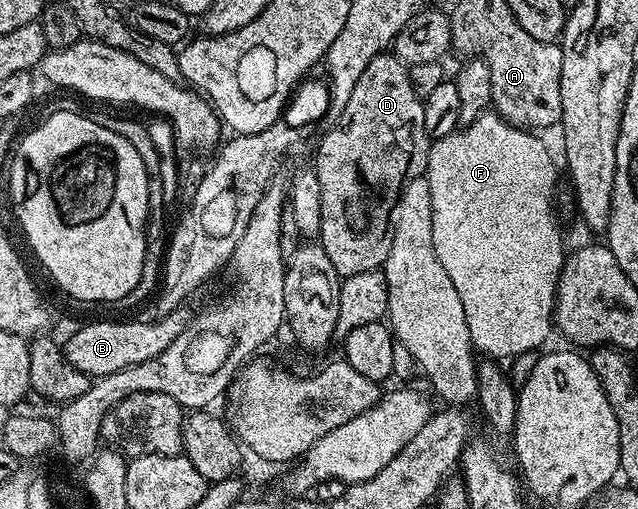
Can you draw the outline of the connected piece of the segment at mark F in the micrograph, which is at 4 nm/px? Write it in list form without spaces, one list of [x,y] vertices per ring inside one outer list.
[[[487,113],[487,114],[484,114],[484,115],[481,115],[481,117],[479,117],[479,119],[477,119],[477,120],[476,120],[476,121],[472,121],[472,122],[471,122],[471,123],[468,123],[468,124],[465,124],[465,126],[463,126],[463,127],[462,127],[462,128],[461,128],[461,129],[459,129],[459,130],[456,130],[456,131],[454,131],[454,132],[452,132],[452,133],[451,133],[451,134],[450,134],[450,135],[446,135],[446,136],[445,136],[445,137],[443,137],[443,139],[435,139],[435,140],[433,140],[433,142],[431,142],[431,145],[430,145],[430,164],[429,164],[429,165],[427,165],[427,167],[426,167],[426,174],[425,174],[425,176],[424,176],[424,177],[425,177],[425,178],[426,178],[426,179],[427,179],[427,180],[428,180],[428,181],[429,181],[429,183],[430,183],[430,192],[431,192],[431,193],[432,193],[432,245],[433,245],[433,246],[434,246],[434,252],[435,252],[435,253],[436,253],[436,257],[437,257],[437,258],[438,258],[438,260],[439,260],[439,261],[440,261],[440,265],[444,265],[444,273],[448,273],[448,277],[449,277],[449,278],[450,278],[450,280],[452,280],[452,285],[456,285],[456,294],[458,294],[458,296],[460,296],[460,305],[464,305],[464,317],[468,317],[468,333],[469,333],[469,334],[470,334],[470,339],[471,339],[471,340],[472,340],[472,341],[473,341],[473,342],[474,342],[474,345],[475,345],[475,348],[477,348],[477,350],[478,350],[478,351],[479,351],[479,352],[481,352],[481,354],[482,354],[482,355],[483,355],[483,356],[486,356],[486,357],[489,357],[489,358],[491,358],[491,359],[493,359],[493,360],[495,360],[495,361],[503,361],[503,360],[502,360],[502,359],[506,359],[506,361],[510,361],[510,360],[513,360],[513,359],[514,359],[514,357],[515,357],[515,356],[517,356],[517,355],[520,355],[520,354],[524,354],[524,353],[526,353],[526,352],[528,352],[528,351],[538,351],[538,350],[539,350],[539,348],[541,348],[541,346],[540,346],[540,345],[541,345],[541,343],[542,343],[542,342],[544,342],[544,341],[545,341],[545,339],[546,339],[546,338],[548,338],[548,337],[549,337],[549,335],[550,335],[550,327],[551,327],[551,331],[552,331],[552,324],[553,324],[553,323],[554,323],[554,322],[555,322],[555,319],[556,319],[556,306],[555,306],[555,307],[554,307],[554,294],[556,294],[556,293],[557,293],[557,291],[558,291],[558,273],[559,273],[559,272],[560,272],[560,271],[561,271],[561,269],[562,269],[562,235],[561,235],[561,233],[560,233],[560,232],[558,232],[558,223],[557,223],[557,221],[556,221],[556,220],[554,220],[554,182],[556,182],[556,181],[557,181],[557,179],[558,179],[558,171],[557,171],[557,169],[556,169],[556,168],[554,168],[554,159],[553,159],[553,157],[552,157],[552,156],[550,156],[550,151],[549,151],[549,149],[548,149],[548,148],[546,148],[546,143],[545,143],[545,141],[544,141],[544,140],[542,140],[542,139],[537,139],[537,137],[536,137],[536,136],[534,136],[534,135],[537,135],[537,134],[534,134],[534,133],[531,133],[531,132],[530,132],[530,131],[529,131],[529,130],[526,130],[526,129],[523,129],[523,128],[521,128],[521,127],[513,127],[513,126],[512,126],[512,124],[511,124],[511,123],[508,123],[508,122],[506,122],[506,120],[505,120],[505,119],[502,119],[502,118],[501,118],[501,117],[499,117],[499,116],[498,116],[498,115],[497,115],[497,114],[496,114],[496,113]]]

